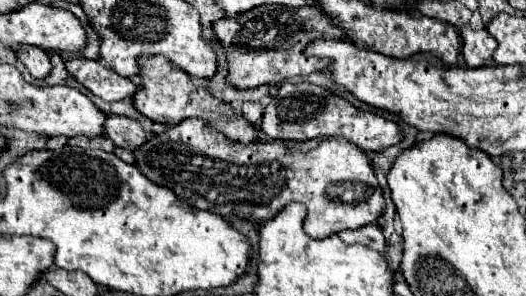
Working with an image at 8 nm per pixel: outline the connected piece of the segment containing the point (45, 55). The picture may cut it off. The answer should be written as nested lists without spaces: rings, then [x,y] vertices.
[[[19,48],[17,50],[17,58],[21,62],[25,62],[27,70],[37,80],[45,80],[49,76],[49,72],[51,72],[49,52],[41,50],[41,48]]]

